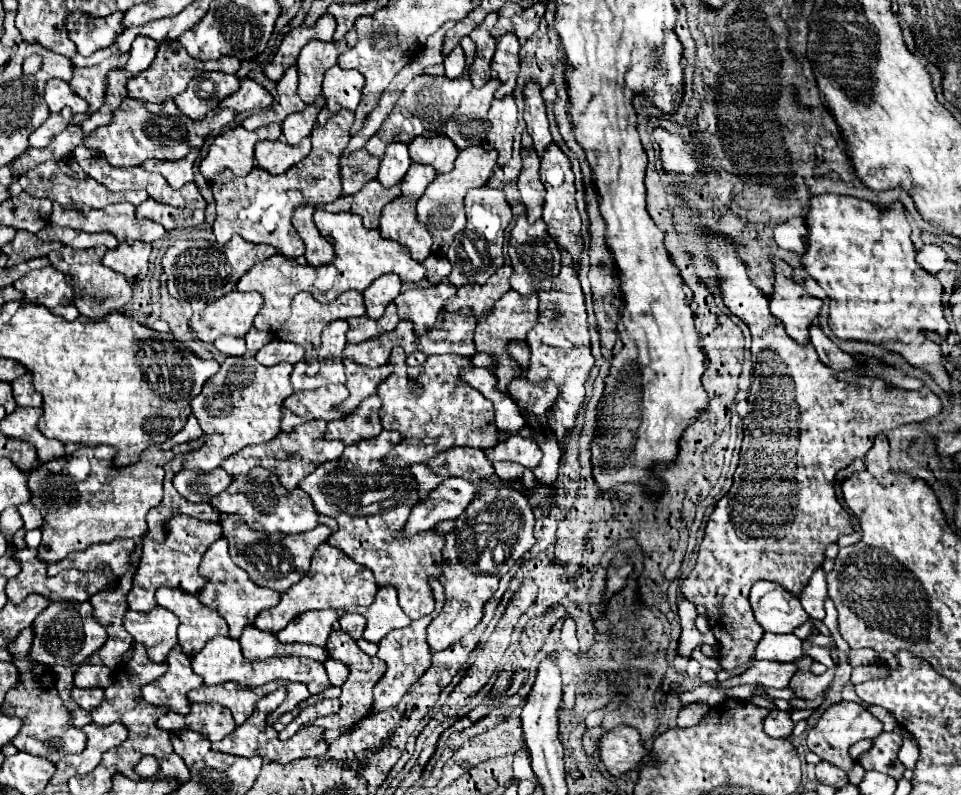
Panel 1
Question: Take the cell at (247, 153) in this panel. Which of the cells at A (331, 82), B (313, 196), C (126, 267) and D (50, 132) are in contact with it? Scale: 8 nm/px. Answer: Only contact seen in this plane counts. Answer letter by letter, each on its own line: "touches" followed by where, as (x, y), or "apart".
A: apart
B: touches (232, 172)
C: apart
D: apart

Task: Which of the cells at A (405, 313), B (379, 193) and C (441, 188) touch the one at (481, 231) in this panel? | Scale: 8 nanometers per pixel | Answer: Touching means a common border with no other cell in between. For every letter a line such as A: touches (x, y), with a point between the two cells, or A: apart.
A: touches (451, 283)
B: apart
C: touches (457, 232)

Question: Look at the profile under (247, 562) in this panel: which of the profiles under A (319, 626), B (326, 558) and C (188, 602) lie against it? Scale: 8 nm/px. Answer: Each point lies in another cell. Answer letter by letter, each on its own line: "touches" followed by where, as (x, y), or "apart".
A: apart
B: touches (308, 569)
C: apart

